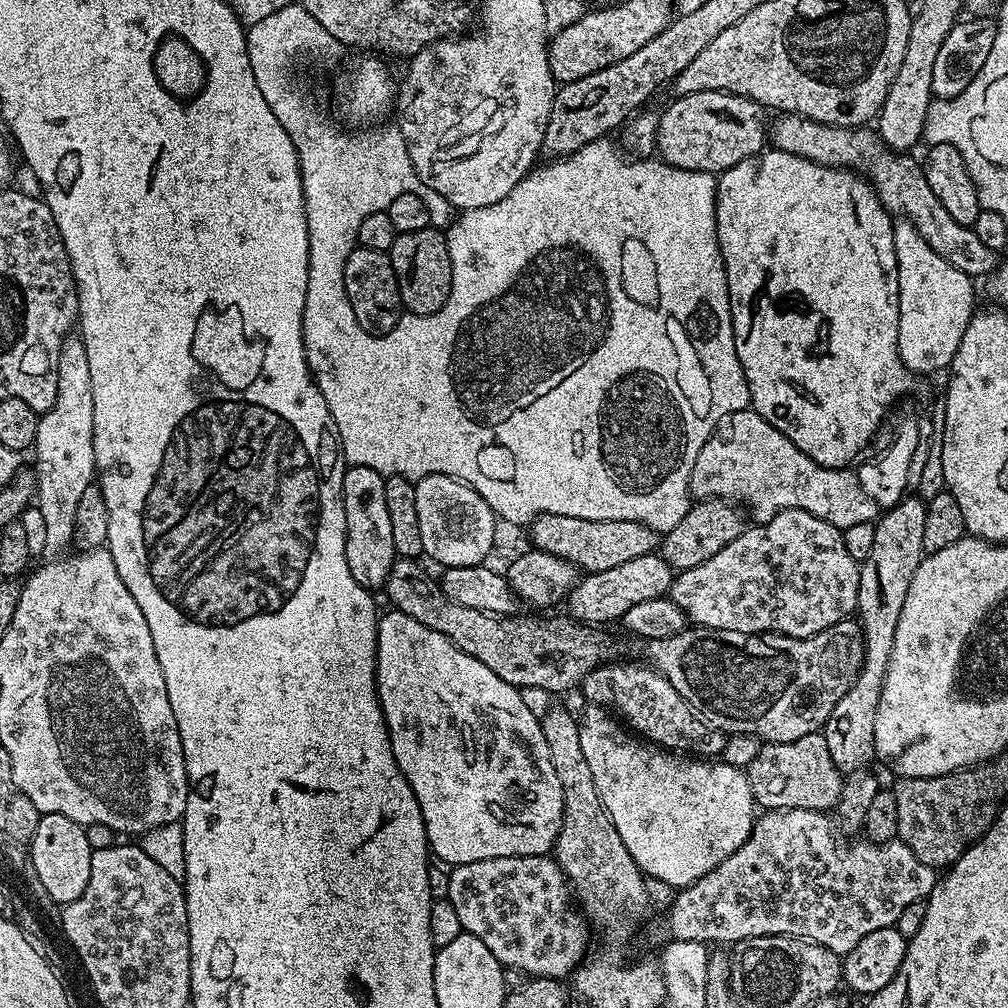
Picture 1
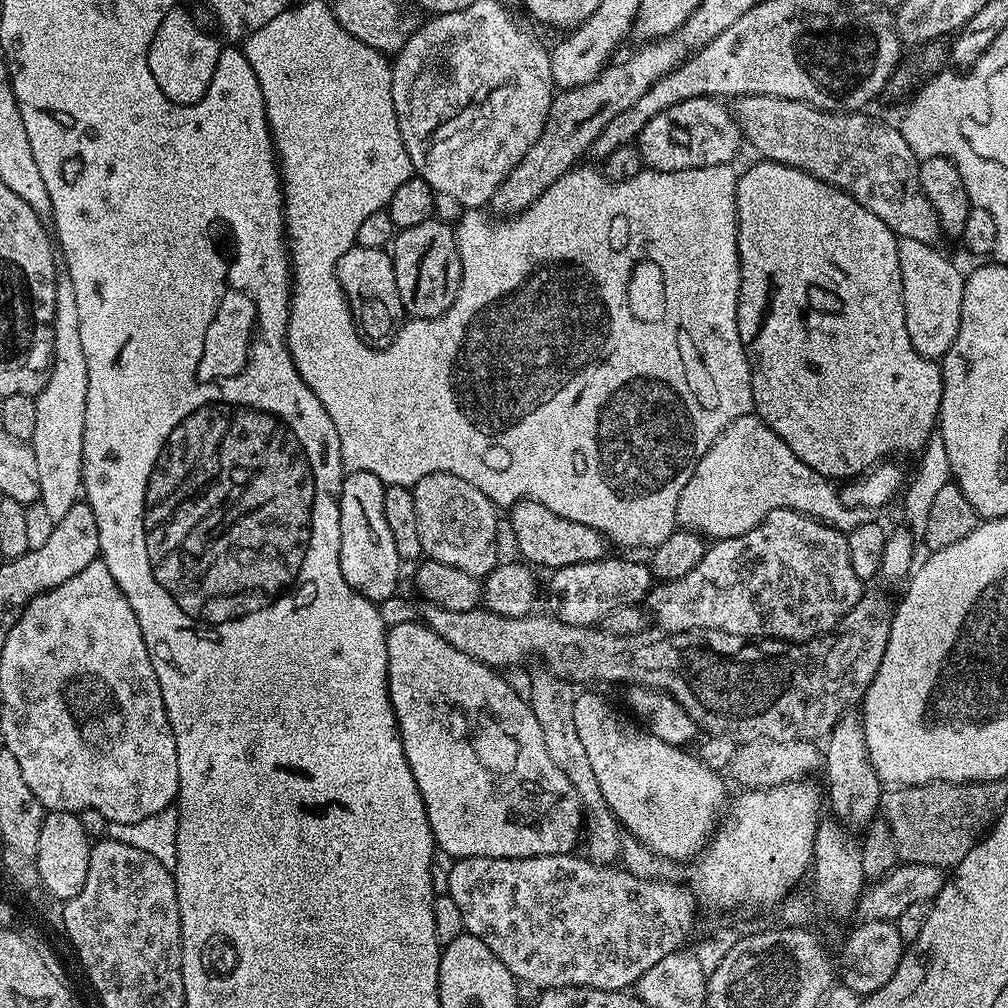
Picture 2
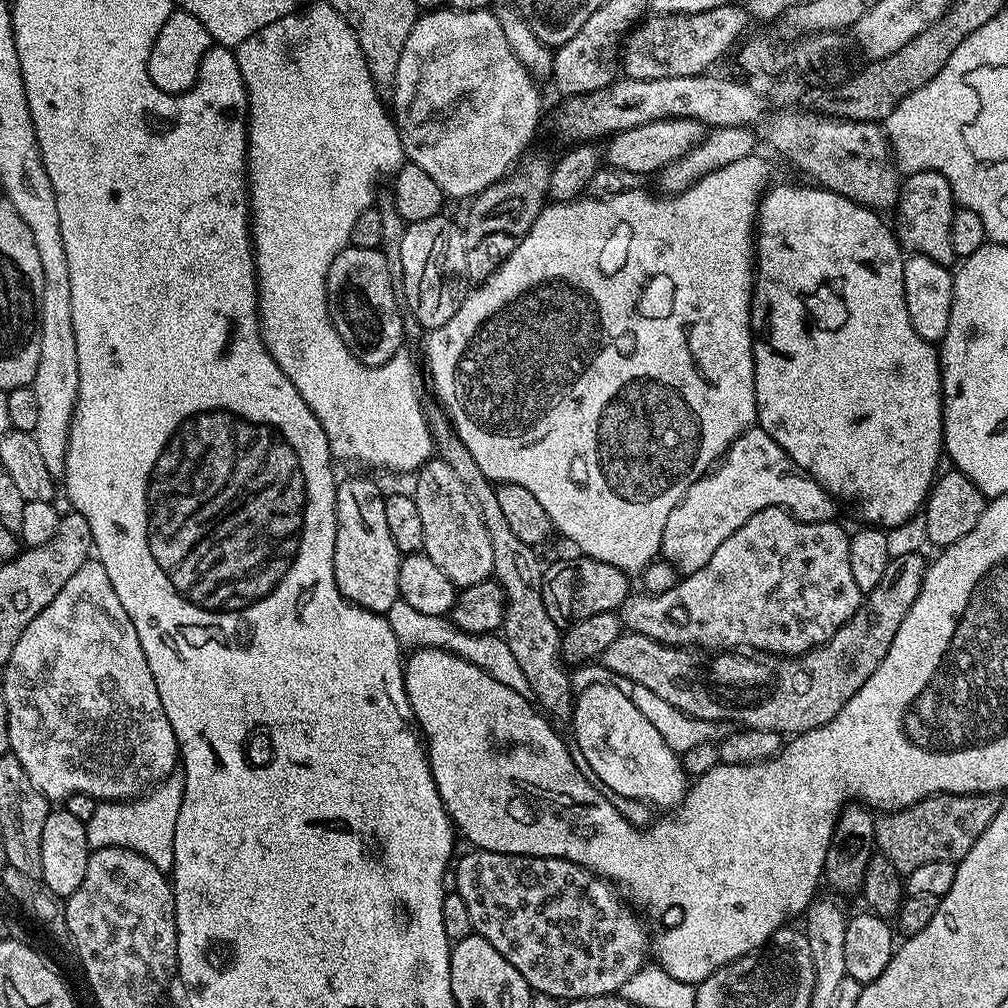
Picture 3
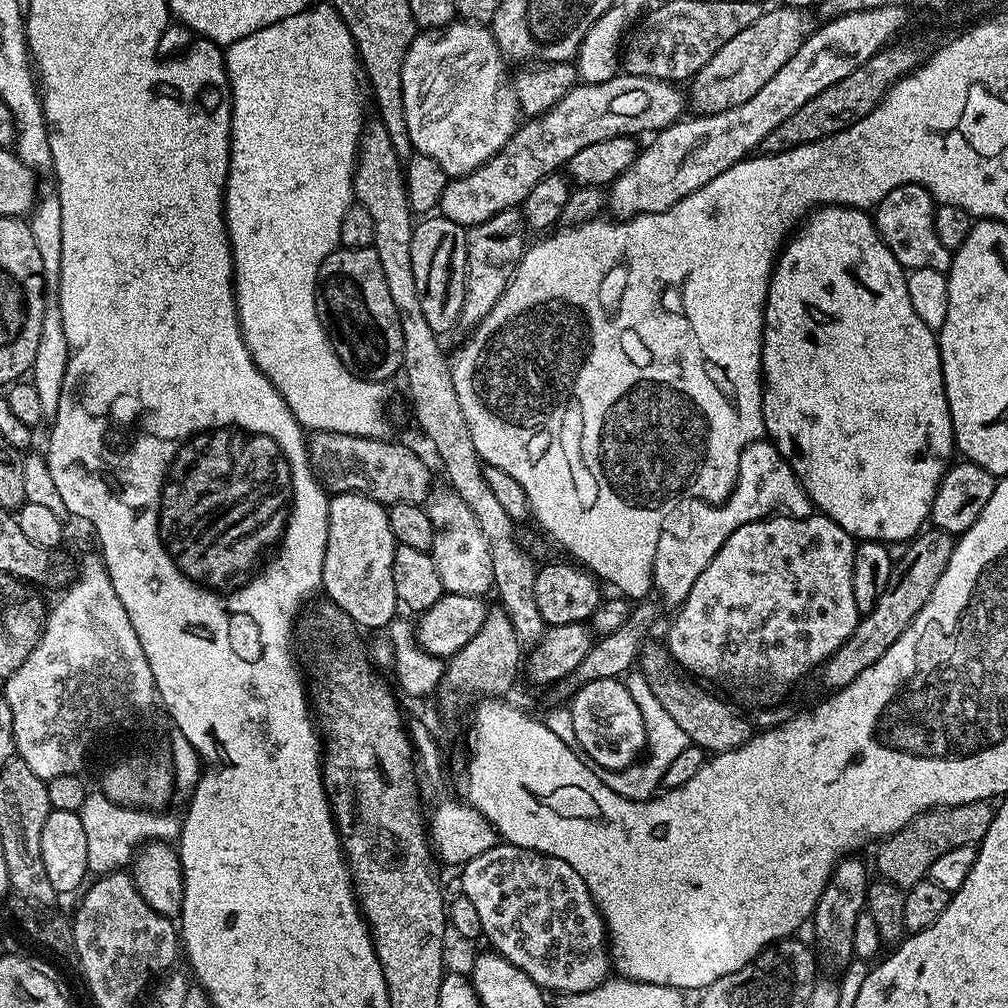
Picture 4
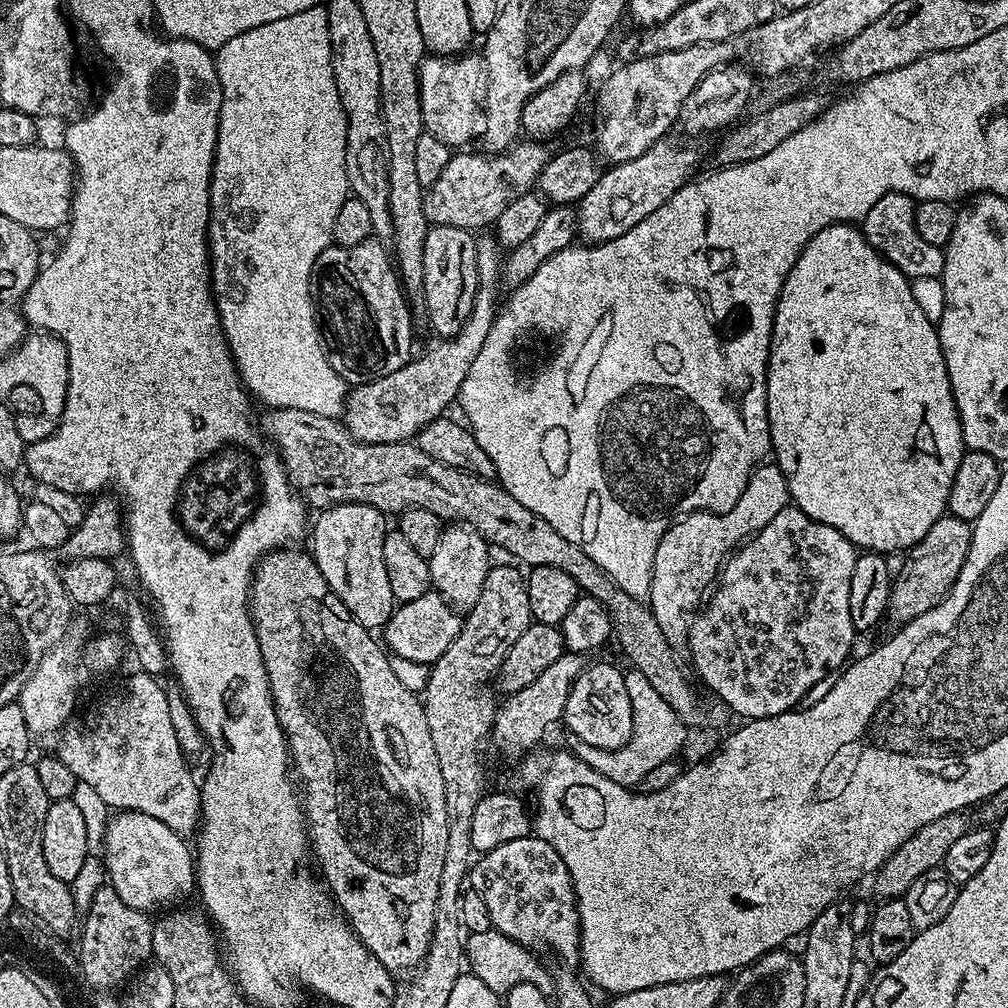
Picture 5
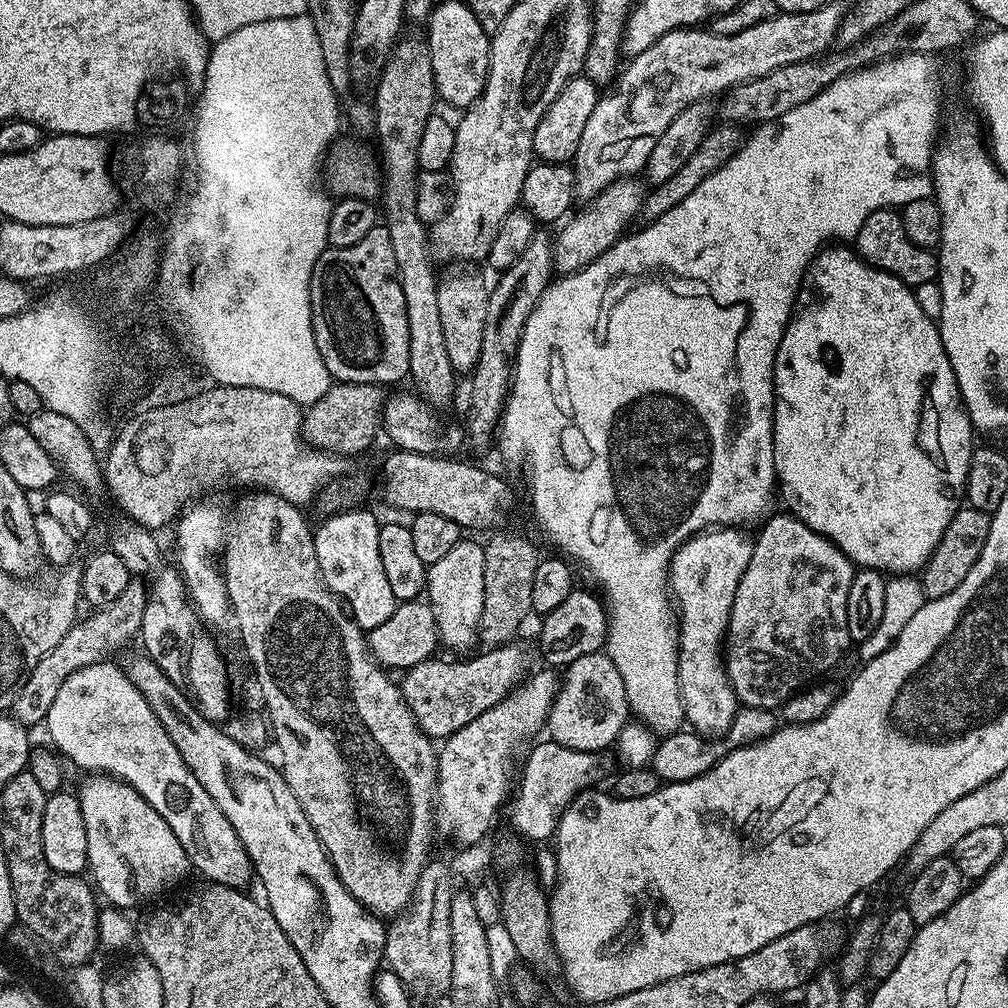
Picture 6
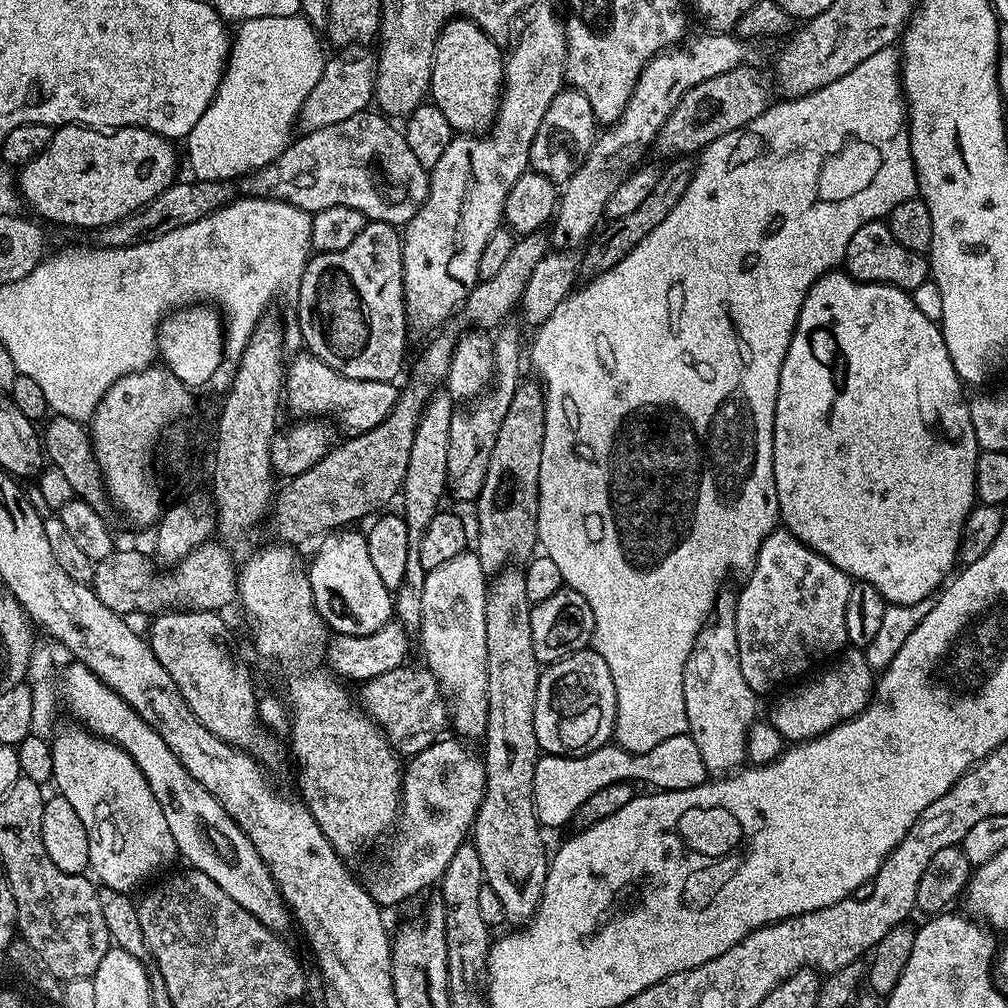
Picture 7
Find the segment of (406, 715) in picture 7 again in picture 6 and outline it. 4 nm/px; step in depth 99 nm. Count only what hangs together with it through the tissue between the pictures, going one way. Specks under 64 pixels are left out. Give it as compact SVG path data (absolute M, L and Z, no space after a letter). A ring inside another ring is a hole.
M513 638L506 644L498 648L489 648L481 651L481 656L476 656L473 660L460 660L464 658L452 658L456 660L439 660L433 658L418 662L418 666L407 669L403 673L404 680L399 681L400 693L408 703L408 709L414 714L418 726L433 741L440 742L449 736L453 736L462 726L474 722L478 714L486 714L490 706L498 706L512 693L513 688L525 679L533 671L532 665L532 648L526 641L521 638Z

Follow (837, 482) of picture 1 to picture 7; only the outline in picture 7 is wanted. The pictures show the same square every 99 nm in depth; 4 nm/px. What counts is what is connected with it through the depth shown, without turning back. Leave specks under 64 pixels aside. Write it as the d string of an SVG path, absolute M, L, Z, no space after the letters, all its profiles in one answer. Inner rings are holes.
M721 591L716 598L716 606L707 624L698 635L690 650L690 658L686 658L686 666L682 674L682 694L686 702L686 718L688 719L688 735L694 738L698 750L702 753L702 762L706 762L709 773L731 774L745 763L747 754L748 728L757 719L757 693L746 686L746 678L742 678L742 666L738 662L738 638L736 637L736 596Z

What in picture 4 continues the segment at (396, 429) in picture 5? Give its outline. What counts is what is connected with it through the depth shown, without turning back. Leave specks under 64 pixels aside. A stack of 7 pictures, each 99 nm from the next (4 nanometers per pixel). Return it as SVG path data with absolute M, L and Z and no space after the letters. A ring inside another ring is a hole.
M507 208L481 224L467 229L468 253L466 254L466 290L462 298L460 324L471 330L494 310L498 298L506 290L509 280L524 256L526 225L524 217L516 208Z

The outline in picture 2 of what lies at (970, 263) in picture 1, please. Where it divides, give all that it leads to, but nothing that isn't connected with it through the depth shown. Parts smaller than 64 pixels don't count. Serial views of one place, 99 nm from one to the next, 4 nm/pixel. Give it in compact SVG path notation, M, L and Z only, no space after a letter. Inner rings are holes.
M741 96L731 105L743 139L776 164L802 170L854 198L882 218L900 240L936 246L942 240L940 219L920 185L920 161L906 146L899 127L858 112L824 112L802 102L773 96Z

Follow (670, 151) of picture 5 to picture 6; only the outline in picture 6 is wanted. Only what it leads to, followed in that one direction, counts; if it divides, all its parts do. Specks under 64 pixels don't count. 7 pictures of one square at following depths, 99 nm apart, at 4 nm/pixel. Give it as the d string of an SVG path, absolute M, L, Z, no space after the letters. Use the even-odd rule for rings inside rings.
M636 178L615 180L610 186L606 186L604 192L587 201L583 205L584 209L580 213L577 211L563 225L565 228L560 233L555 233L552 263L557 273L567 274L582 270L587 264L606 254L606 250L613 248L621 236L629 231L628 223L639 217L640 207L644 205L646 199L645 185L643 183L640 185L638 181Z

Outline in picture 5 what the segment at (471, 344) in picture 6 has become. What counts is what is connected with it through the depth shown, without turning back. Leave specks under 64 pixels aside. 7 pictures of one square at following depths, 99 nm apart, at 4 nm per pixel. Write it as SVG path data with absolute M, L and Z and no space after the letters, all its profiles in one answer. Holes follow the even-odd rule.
M431 225L426 234L424 262L423 311L428 311L428 320L440 338L458 334L472 313L474 298L480 285L478 258L476 257L477 237L467 228L458 226Z

